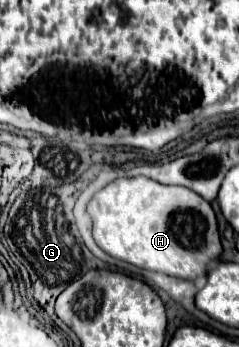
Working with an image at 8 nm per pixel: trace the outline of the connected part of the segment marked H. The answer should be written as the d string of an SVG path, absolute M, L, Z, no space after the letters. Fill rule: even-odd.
M145 176L115 178L89 200L87 212L93 220L93 240L97 242L97 246L109 256L143 270L161 272L183 280L195 280L199 276L205 276L207 262L215 260L221 254L217 220L211 204L197 192L183 186L165 186Z

